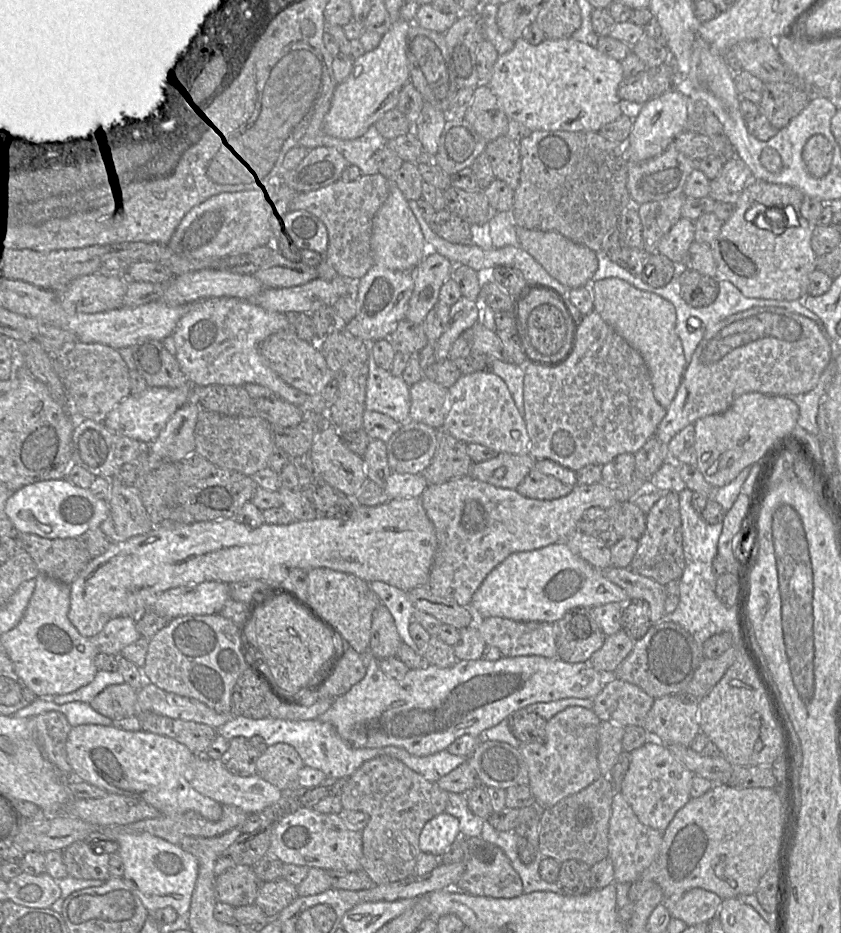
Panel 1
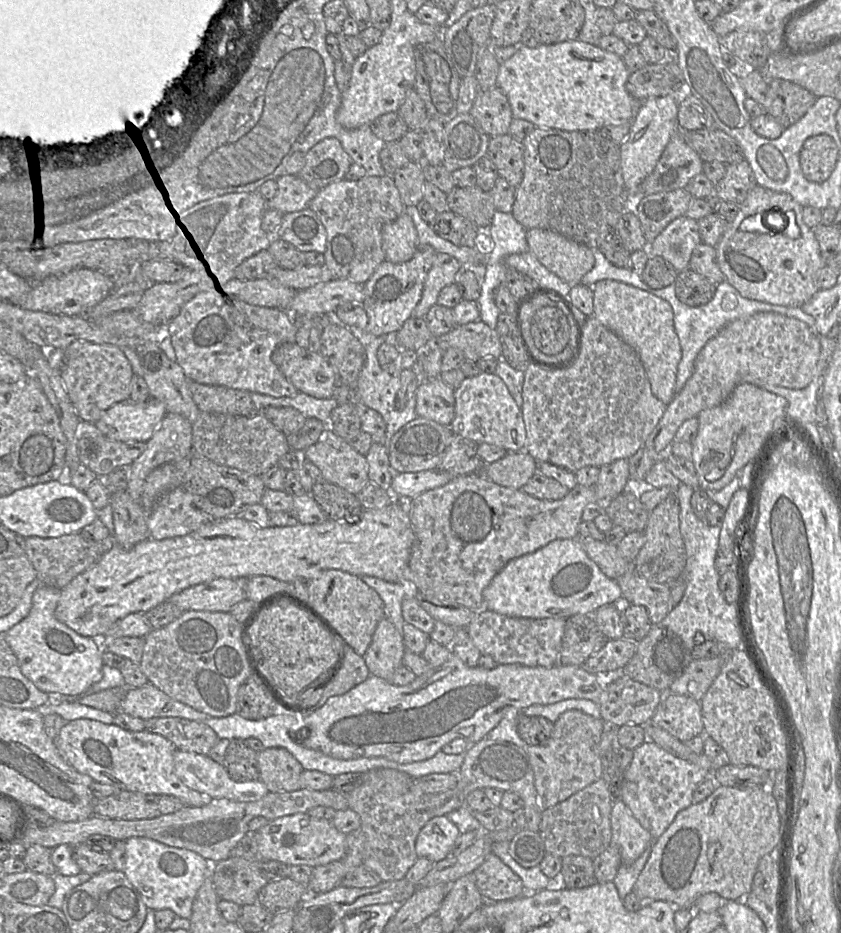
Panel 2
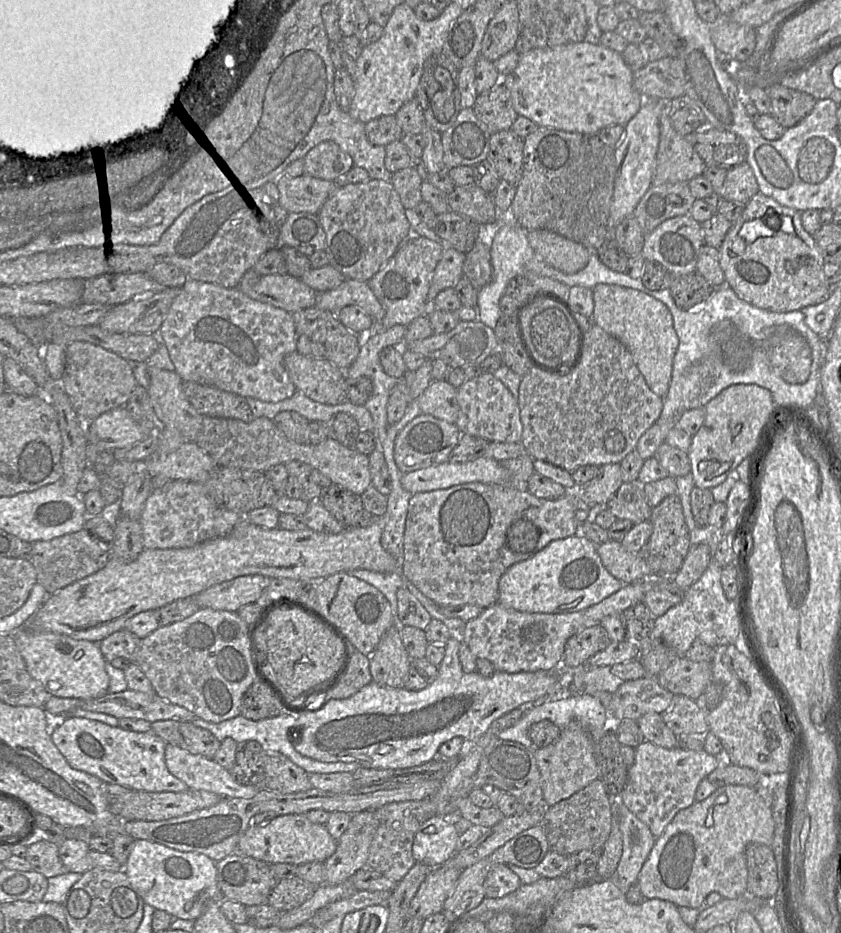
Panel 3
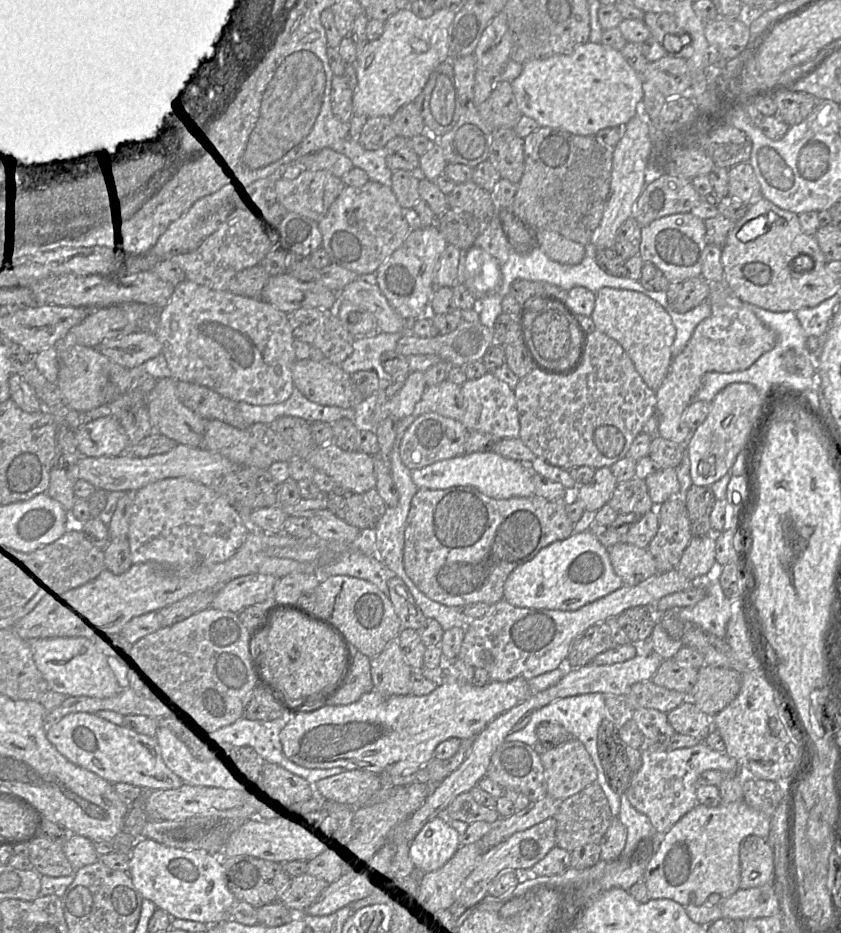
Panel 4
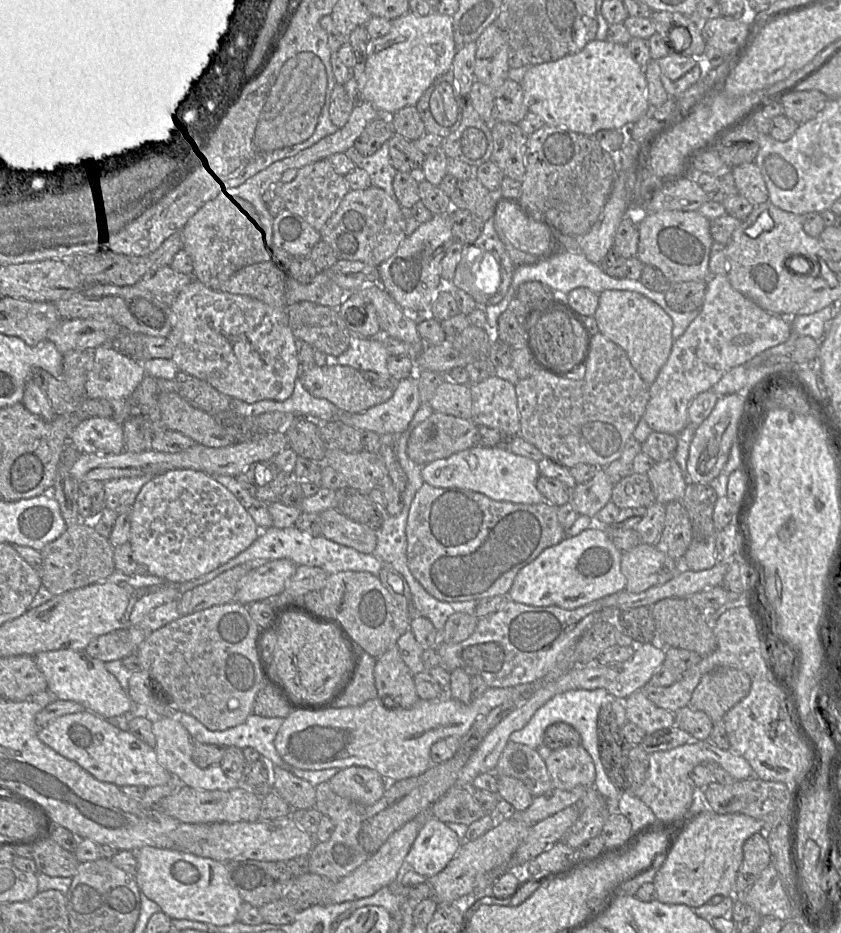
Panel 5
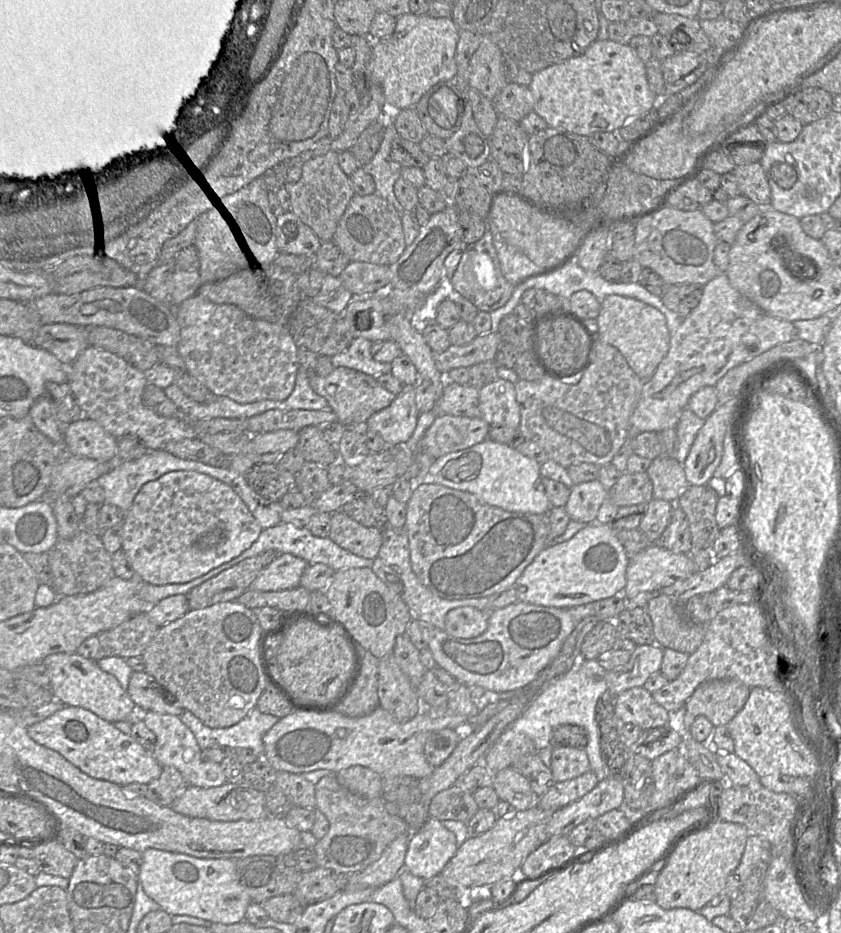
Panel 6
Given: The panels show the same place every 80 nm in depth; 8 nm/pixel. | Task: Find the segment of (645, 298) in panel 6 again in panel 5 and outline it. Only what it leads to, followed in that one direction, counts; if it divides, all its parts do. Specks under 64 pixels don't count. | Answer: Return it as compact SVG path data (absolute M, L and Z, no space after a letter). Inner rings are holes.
M554 250L554 252L546 257L539 258L537 262L529 265L516 266L513 272L512 282L504 296L497 304L484 308L487 317L487 329L492 332L496 328L499 316L508 310L509 303L517 297L518 287L525 282L537 281L557 296L566 296L570 291L579 287L585 287L596 294L600 294L605 290L624 290L633 291L642 294L650 300L657 303L672 318L673 329L672 336L674 341L678 339L688 328L690 323L698 316L699 309L691 312L679 313L669 307L665 300L665 293L656 292L646 288L640 280L630 280L628 278L613 278L607 275L598 264L590 262L581 251Z

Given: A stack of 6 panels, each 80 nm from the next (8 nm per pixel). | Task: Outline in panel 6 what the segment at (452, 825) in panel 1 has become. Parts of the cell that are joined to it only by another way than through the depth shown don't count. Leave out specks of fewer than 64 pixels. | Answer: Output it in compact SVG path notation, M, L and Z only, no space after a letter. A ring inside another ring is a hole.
M430 817L419 831L411 833L402 871L407 869L424 881L430 880L442 872L457 849L455 834L447 830L441 821Z

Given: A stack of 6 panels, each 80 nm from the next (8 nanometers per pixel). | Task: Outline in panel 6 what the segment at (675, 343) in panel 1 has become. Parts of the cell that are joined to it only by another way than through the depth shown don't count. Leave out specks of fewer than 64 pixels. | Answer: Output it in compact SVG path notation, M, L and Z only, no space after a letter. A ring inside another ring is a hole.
M609 295L601 301L596 321L599 340L617 348L640 379L650 379L670 347L671 336L665 315L640 300Z

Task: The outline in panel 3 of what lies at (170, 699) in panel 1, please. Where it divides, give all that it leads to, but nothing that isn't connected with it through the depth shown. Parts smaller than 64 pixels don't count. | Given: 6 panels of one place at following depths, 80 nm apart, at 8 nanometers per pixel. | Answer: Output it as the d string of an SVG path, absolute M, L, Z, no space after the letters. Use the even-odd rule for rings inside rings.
M130 689L85 700L81 709L106 713L118 719L144 719L150 723L159 720L191 722L196 717L188 709L161 698L155 692L143 693Z

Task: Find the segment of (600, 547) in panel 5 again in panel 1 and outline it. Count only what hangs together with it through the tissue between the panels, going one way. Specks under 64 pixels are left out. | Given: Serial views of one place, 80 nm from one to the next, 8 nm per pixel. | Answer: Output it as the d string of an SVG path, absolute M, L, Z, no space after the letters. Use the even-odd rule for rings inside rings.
M555 543L537 550L509 555L486 576L473 594L469 608L476 618L501 617L514 621L555 623L572 608L594 608L608 603L625 605L629 600L626 592L606 579L600 569L574 554L565 543Z

